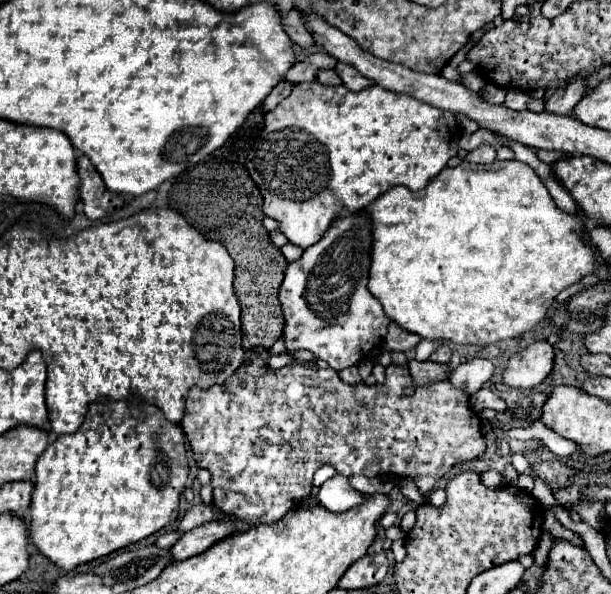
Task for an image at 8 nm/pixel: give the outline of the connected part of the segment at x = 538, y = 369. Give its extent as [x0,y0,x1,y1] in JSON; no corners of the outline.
[502,340,554,388]

